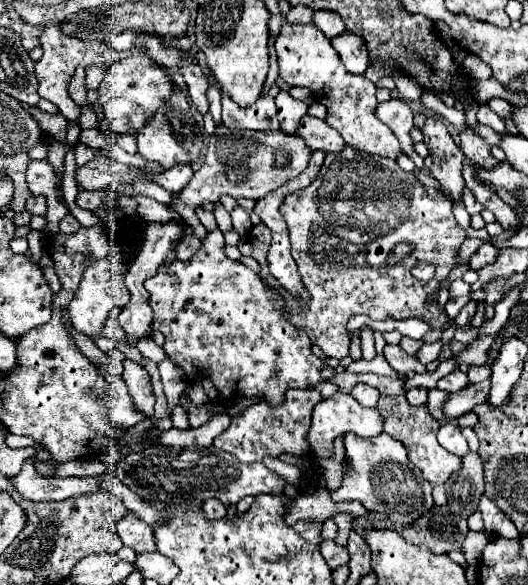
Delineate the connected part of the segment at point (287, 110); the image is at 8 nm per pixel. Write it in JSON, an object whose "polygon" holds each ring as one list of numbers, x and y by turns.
{"polygon":[[279,92,275,98,277,110,279,110,279,122,285,132,295,132,295,126,299,124,299,116,307,112,307,104,301,100,295,100,289,96,289,92]]}

